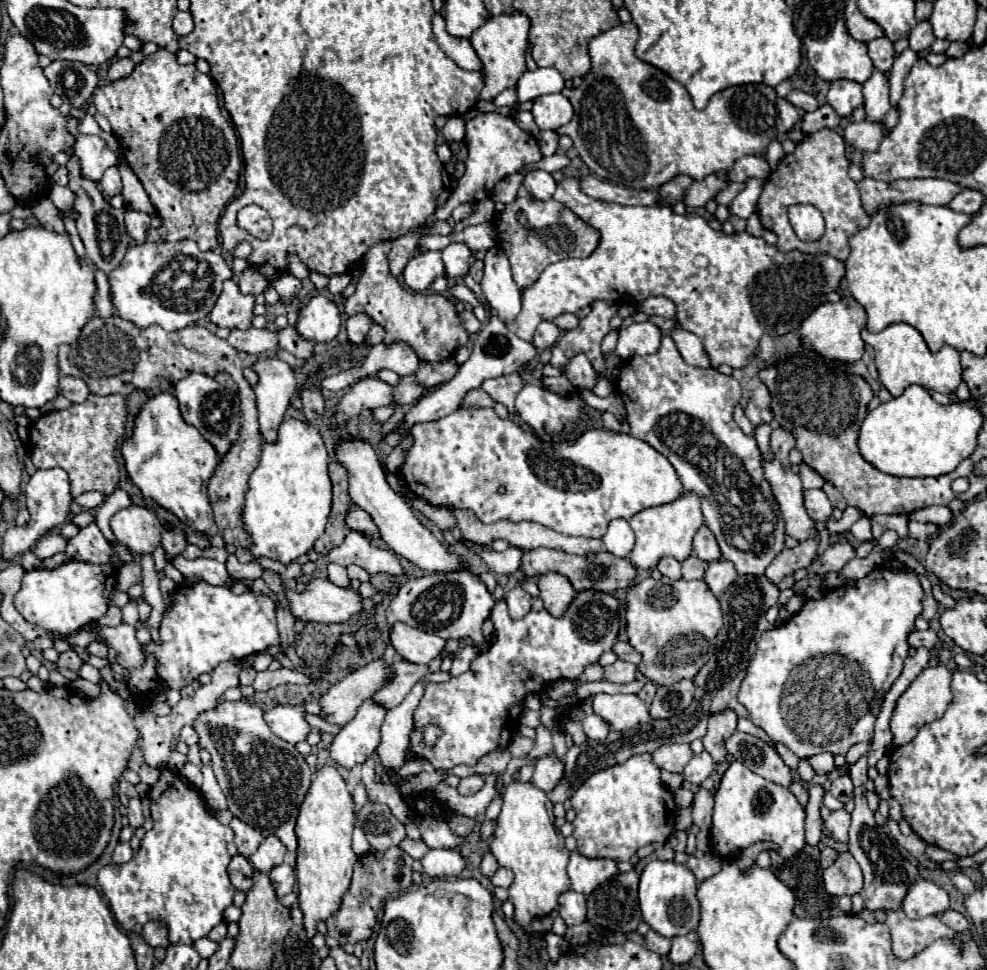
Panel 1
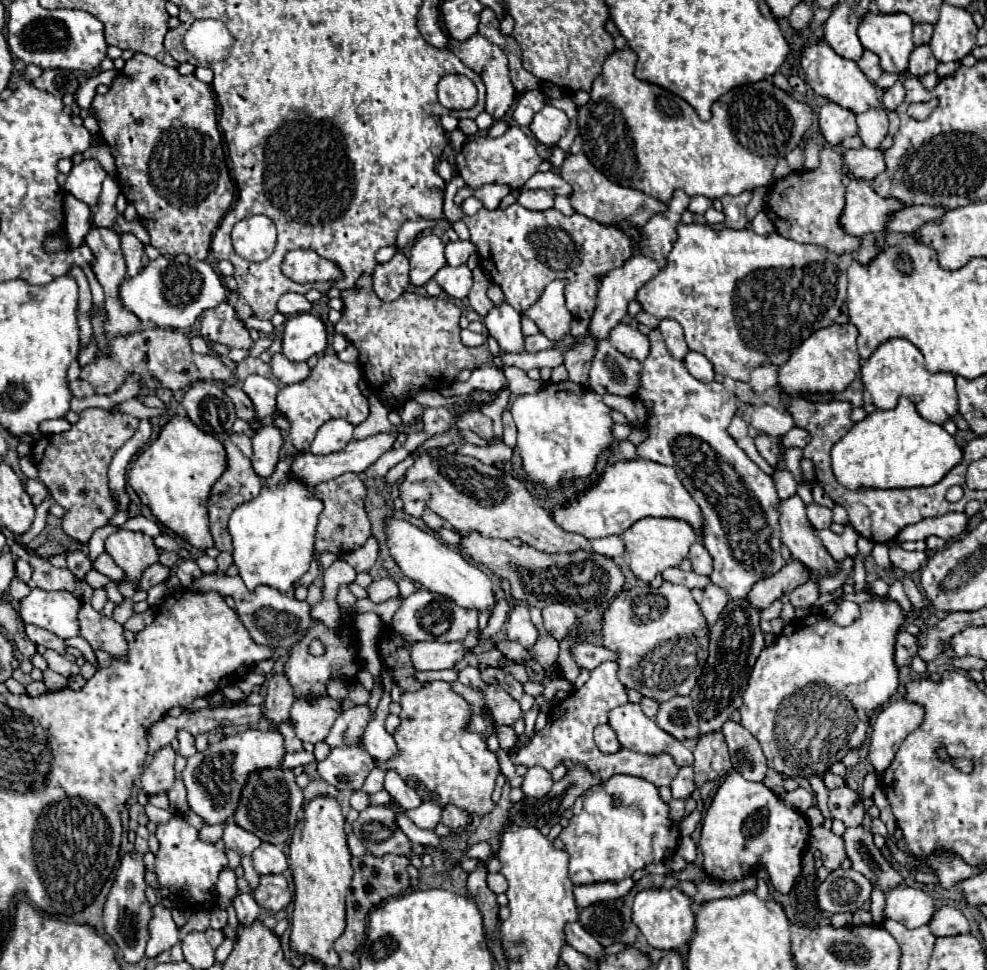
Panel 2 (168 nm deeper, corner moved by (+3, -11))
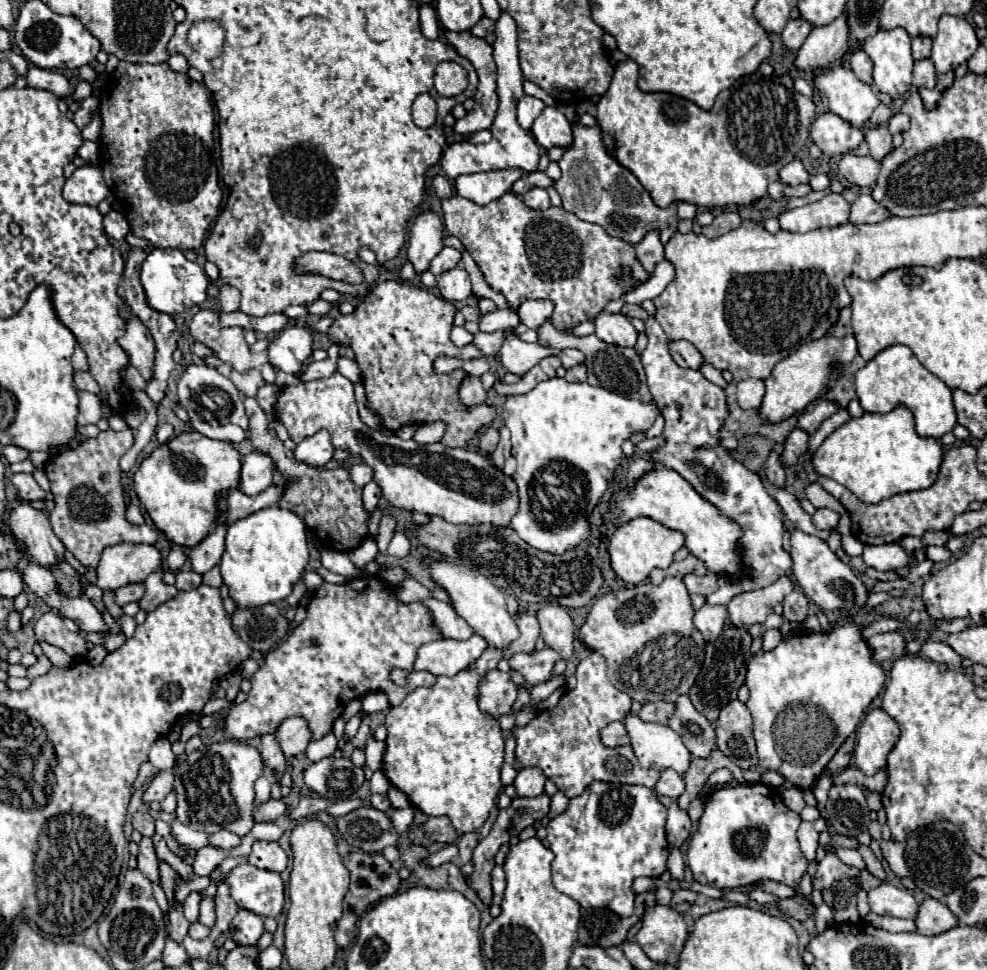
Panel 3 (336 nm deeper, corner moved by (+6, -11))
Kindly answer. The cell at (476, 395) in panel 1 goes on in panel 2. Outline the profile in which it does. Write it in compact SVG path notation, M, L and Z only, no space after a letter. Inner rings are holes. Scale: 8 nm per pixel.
M466 411L456 423L454 423L456 429L470 429L474 431L478 437L490 441L494 437L494 431L492 431L492 419L486 417L482 411Z

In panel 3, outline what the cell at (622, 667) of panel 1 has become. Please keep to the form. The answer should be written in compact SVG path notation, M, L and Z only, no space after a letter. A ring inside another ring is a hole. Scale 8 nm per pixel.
M591 653L577 665L577 687L563 693L551 709L541 709L525 727L513 727L511 735L517 743L515 769L539 767L565 797L581 795L593 781L645 785L653 787L659 771L643 769L631 747L609 749L601 743L601 729L613 721L623 721L631 709L631 697L621 693L607 681L607 663L599 653Z

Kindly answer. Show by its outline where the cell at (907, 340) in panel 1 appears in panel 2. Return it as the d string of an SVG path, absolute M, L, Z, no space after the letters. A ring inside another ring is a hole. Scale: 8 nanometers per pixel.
M908 339L884 341L870 355L870 359L864 361L862 381L864 381L864 387L872 393L872 401L878 409L894 409L898 399L904 395L918 407L918 413L932 423L942 425L946 419L950 419L958 413L958 395L956 395L954 375L930 373L924 367L924 357L920 353L920 349L914 347Z

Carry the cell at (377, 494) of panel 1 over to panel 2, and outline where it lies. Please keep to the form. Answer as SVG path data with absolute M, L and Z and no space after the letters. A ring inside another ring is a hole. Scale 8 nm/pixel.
M384 517L384 533L386 533L388 551L396 561L396 565L402 569L404 577L420 583L428 591L450 597L460 607L478 609L478 611L494 609L496 601L494 601L490 579L476 565L468 563L468 559L464 559L460 551L444 545L438 535L422 531L410 521L398 517Z

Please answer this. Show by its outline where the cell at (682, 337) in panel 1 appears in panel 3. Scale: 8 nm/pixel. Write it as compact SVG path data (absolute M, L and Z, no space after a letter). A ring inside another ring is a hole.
M703 365L699 371L705 375L705 379L707 379L707 381L715 383L717 387L723 387L723 389L727 387L727 381L723 379L723 375L721 375L721 371L719 371L719 369L715 369L715 367L711 367L711 365Z

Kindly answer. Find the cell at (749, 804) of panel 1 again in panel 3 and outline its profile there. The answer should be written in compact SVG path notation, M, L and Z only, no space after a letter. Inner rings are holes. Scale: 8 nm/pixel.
M763 783L755 785L737 785L737 787L721 787L713 791L705 803L705 811L699 819L699 827L691 837L687 849L687 865L701 885L711 885L717 889L737 889L759 883L763 879L781 881L789 887L795 887L807 871L807 859L803 857L797 841L797 827L801 817L787 809L781 801L777 789L767 787Z

